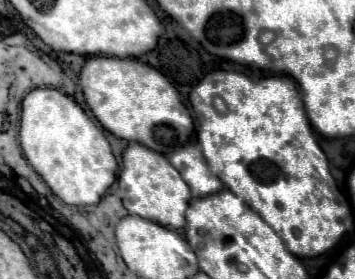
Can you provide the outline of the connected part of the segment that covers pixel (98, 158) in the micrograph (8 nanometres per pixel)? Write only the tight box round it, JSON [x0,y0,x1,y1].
[20,88,118,206]

